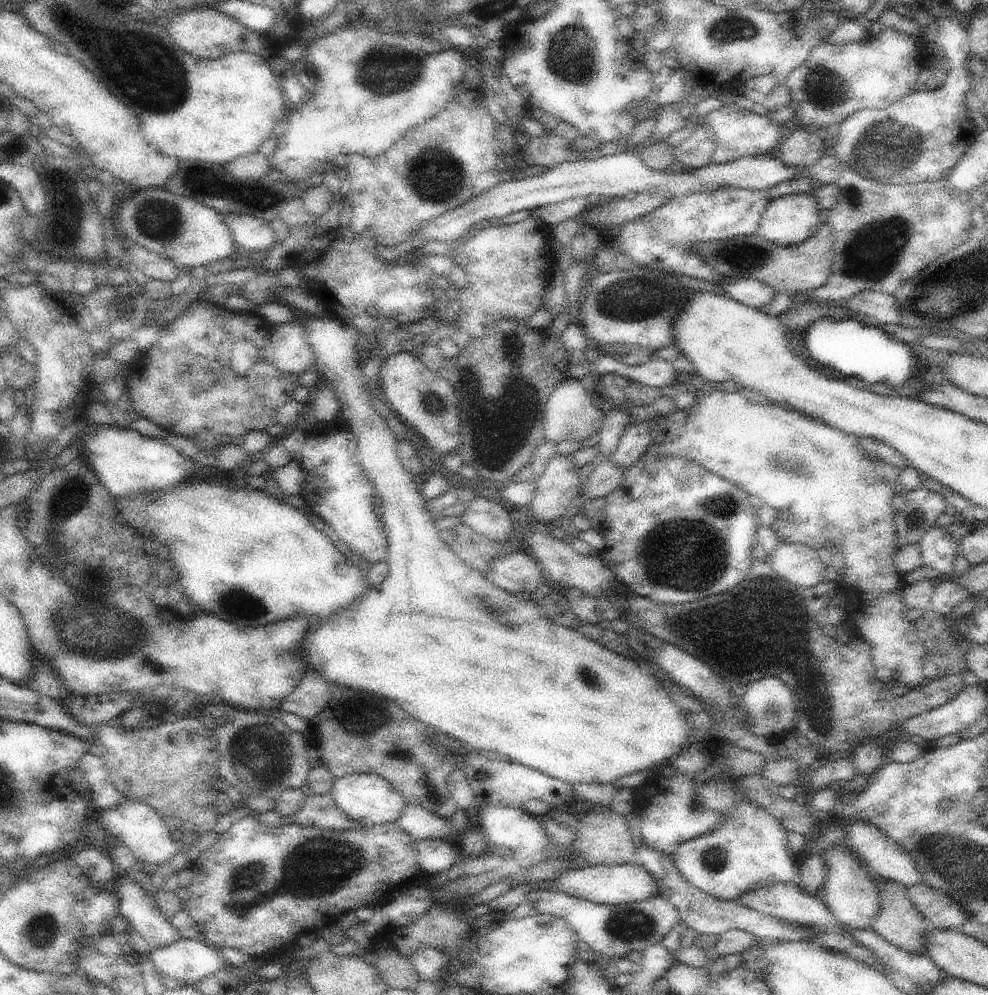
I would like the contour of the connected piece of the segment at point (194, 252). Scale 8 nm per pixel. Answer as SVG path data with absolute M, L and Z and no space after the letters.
M148 188L130 194L116 208L115 225L126 234L126 238L149 252L172 260L180 269L190 270L223 258L232 259L240 251L222 214L196 200L176 196L165 188Z

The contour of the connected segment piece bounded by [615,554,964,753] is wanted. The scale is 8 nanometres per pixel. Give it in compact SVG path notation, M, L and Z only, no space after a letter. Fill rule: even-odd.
M761 554L756 558L755 564L752 566L750 573L746 576L746 578L744 578L744 581L741 584L738 584L738 586L732 588L726 593L718 594L718 596L708 596L708 598L704 598L704 600L694 600L688 603L676 605L671 603L656 603L654 600L643 598L642 596L632 593L625 585L622 585L617 581L615 582L615 590L621 595L621 600L625 601L625 613L623 614L623 618L627 620L631 626L640 628L642 631L649 633L651 636L658 638L660 641L668 642L668 644L676 646L684 653L700 658L704 664L708 664L710 668L714 668L716 672L720 672L720 676L728 676L728 686L732 686L732 684L734 684L734 686L736 686L736 684L744 684L744 689L746 690L746 684L750 685L750 682L754 683L756 678L780 678L780 680L782 680L784 684L790 688L790 691L795 697L797 713L795 731L806 736L806 738L808 738L808 740L812 743L813 747L819 748L827 753L832 753L838 750L849 750L850 752L855 752L855 749L859 746L858 743L862 743L867 737L882 735L894 728L900 730L901 726L904 725L904 722L909 720L909 718L916 717L924 712L931 712L932 710L936 710L950 703L954 700L954 698L956 698L957 694L960 694L964 687L964 676L962 676L962 674L950 674L944 677L936 676L932 680L927 680L921 686L912 688L905 696L894 695L890 686L884 684L884 682L881 682L877 678L872 661L870 646L862 638L852 637L852 642L842 644L842 642L840 642L840 640L836 640L835 637L826 636L817 624L818 614L825 607L828 608L828 603L838 595L837 584L825 580L820 582L817 586L814 586L814 588L801 587L796 583L786 581L784 578L778 576L778 574L770 567L767 558Z

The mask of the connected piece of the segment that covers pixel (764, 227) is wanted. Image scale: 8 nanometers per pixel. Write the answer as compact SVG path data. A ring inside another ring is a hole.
M791 193L772 199L761 219L759 233L773 244L797 246L809 240L825 221L826 214L820 209L816 198L805 193Z

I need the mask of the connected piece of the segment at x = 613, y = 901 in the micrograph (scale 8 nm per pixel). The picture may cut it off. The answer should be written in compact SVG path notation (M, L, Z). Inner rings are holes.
M598 864L597 866L584 866L568 870L560 876L552 877L553 888L566 892L570 896L578 896L584 900L615 906L616 904L627 904L630 902L642 902L652 896L660 896L660 888L656 880L650 876L648 870L641 864L611 865Z

